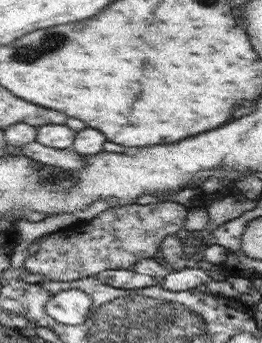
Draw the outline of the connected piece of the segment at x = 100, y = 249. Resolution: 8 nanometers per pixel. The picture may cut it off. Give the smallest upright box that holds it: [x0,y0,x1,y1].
[23,200,189,281]

